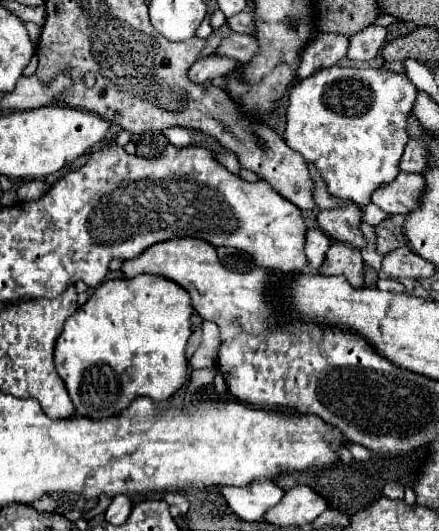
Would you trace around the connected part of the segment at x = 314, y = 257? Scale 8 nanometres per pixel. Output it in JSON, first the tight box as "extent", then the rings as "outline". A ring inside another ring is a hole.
{"extent":[307,228,331,272],"outline":[[[311,228],[307,230],[307,268],[311,272],[317,272],[325,260],[325,254],[331,246],[331,240],[325,232],[321,232],[319,228]]]}

